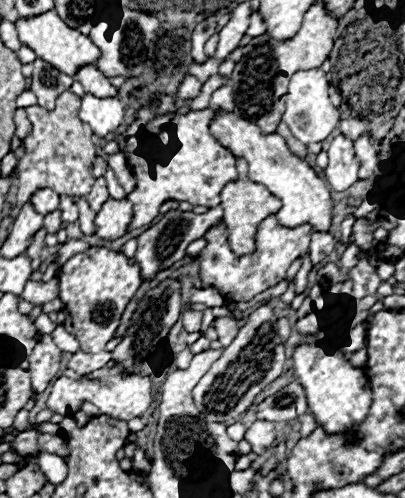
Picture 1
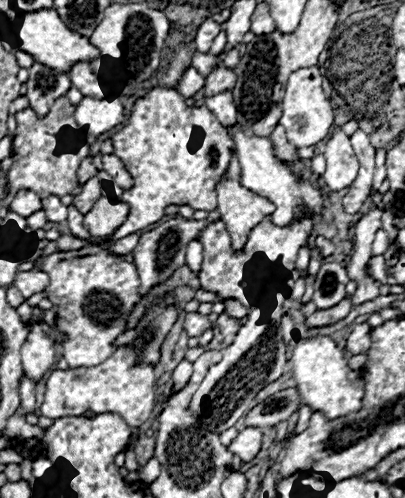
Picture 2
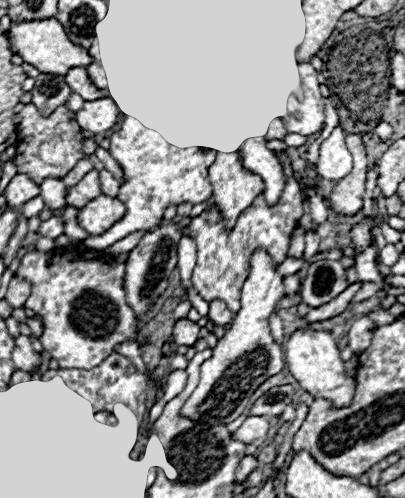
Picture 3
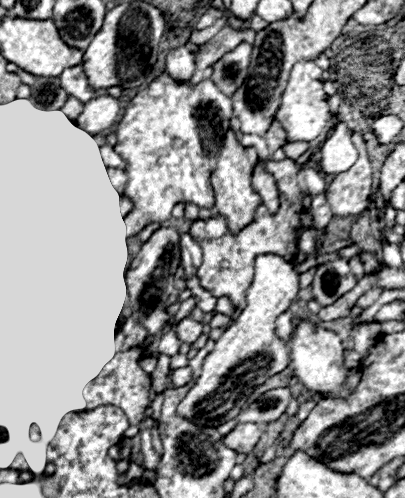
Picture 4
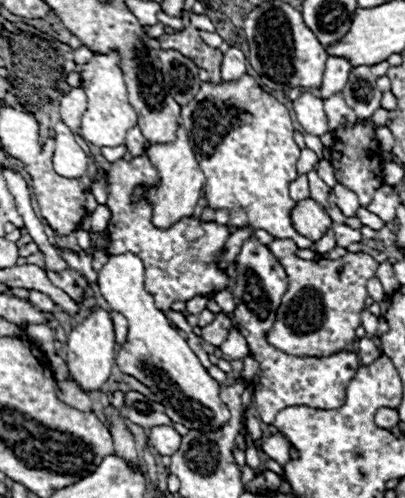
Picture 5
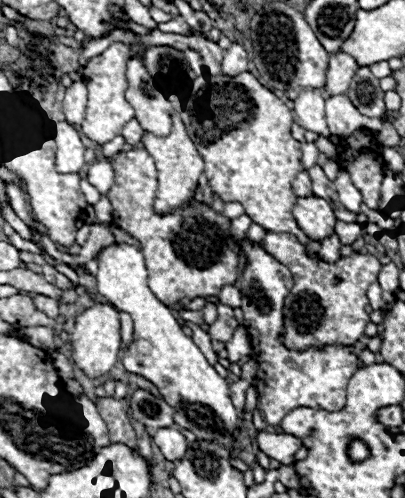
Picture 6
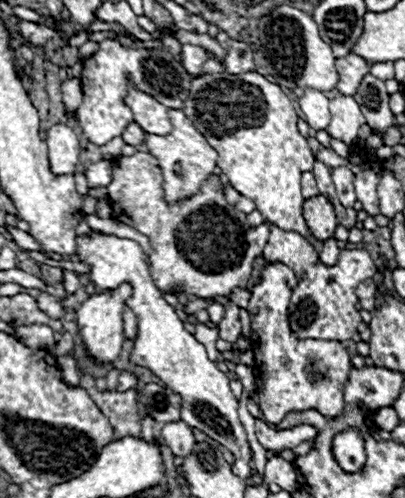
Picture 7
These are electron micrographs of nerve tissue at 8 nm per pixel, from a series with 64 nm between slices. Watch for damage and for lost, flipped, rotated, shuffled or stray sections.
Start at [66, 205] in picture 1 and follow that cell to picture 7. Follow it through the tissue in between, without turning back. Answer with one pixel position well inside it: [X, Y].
[344, 180]

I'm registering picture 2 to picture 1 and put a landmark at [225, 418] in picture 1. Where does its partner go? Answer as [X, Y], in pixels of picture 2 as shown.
[223, 426]

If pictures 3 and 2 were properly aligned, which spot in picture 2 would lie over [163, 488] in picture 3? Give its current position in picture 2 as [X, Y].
[166, 484]

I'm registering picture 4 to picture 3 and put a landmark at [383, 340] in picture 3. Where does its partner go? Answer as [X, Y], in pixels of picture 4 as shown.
[388, 347]

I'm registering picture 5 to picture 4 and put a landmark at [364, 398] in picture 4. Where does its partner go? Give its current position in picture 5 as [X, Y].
[46, 413]

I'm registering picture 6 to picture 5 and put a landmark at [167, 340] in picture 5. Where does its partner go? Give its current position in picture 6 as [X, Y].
[172, 339]

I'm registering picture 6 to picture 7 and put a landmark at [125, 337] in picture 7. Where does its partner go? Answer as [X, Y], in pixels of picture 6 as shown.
[123, 342]

